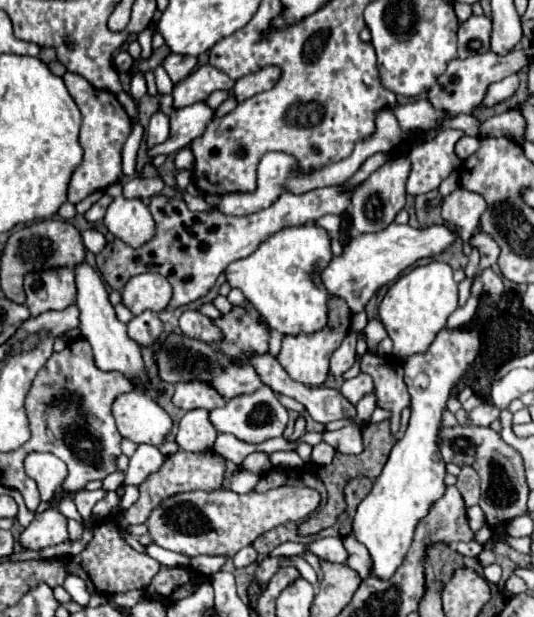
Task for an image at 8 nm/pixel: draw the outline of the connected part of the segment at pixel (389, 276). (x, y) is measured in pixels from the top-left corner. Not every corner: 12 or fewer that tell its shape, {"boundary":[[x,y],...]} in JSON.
{"boundary":[[392,222],[350,238],[320,272],[356,314],[418,258],[454,244],[448,226]]}

